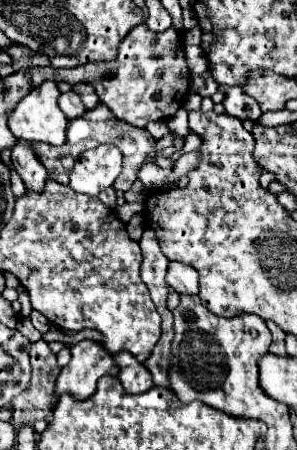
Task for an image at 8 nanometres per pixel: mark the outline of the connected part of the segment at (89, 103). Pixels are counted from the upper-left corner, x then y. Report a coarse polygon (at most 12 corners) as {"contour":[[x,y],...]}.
{"contour":[[89,83],[73,85],[87,109],[97,107],[93,85]]}

